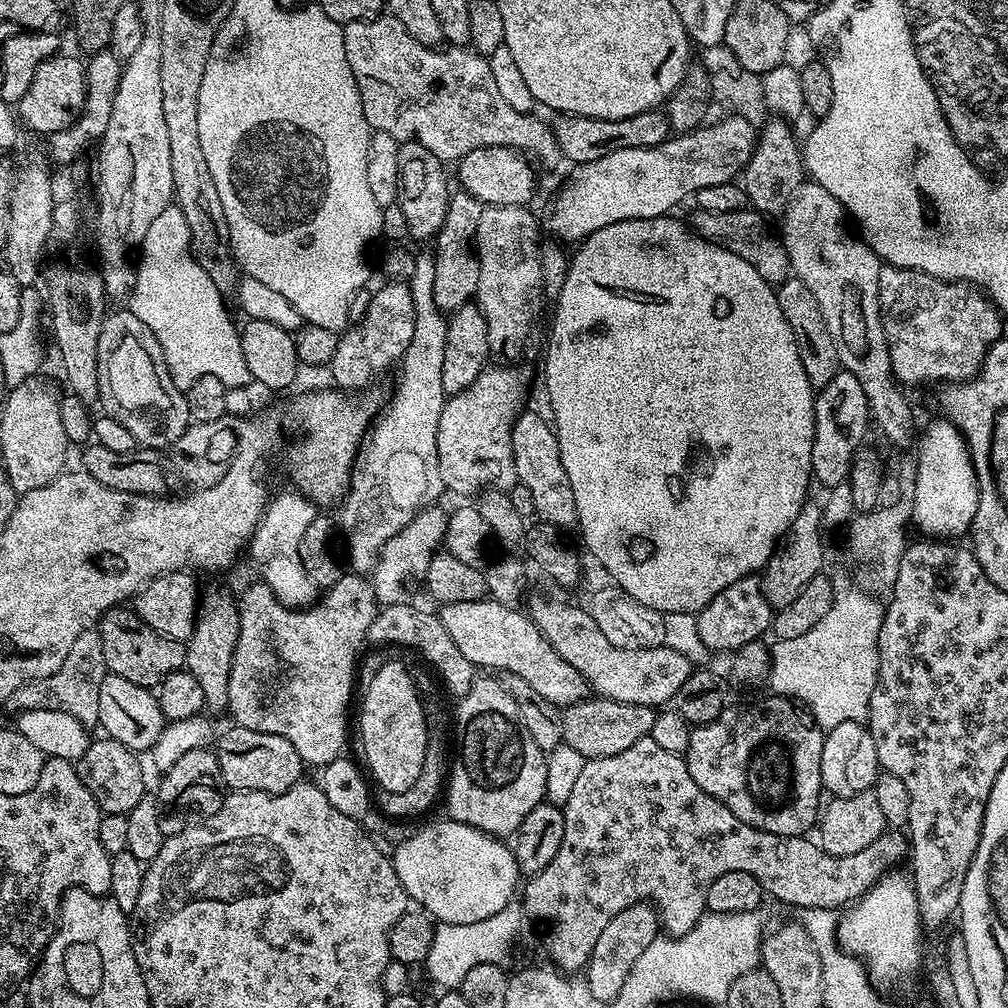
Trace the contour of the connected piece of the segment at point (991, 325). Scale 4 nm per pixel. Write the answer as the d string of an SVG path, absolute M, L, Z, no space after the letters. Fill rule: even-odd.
M884 264L878 274L878 286L880 287L880 321L884 323L884 333L888 339L888 353L892 363L892 374L901 385L936 384L935 386L940 386L945 382L958 384L961 380L971 380L982 366L982 362L986 358L992 343L1005 335L1006 328L1004 328L1004 324L1006 324L1006 320L1005 317L1000 315L1000 309L992 303L991 299L981 289L973 285L950 280L939 280L925 272L910 270L909 268L896 268L892 264Z

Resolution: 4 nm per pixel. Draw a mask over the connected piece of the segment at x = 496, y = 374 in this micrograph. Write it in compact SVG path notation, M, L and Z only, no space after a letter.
M485 366L458 394L447 397L438 418L438 462L445 489L451 492L511 490L518 482L512 453L512 427L525 407L528 380L514 366Z

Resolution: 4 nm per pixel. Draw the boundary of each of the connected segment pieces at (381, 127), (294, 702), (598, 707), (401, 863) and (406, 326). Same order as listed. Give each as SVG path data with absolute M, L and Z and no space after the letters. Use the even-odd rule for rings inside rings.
M381 14L374 20L350 22L343 25L343 30L346 62L350 62L350 70L358 82L362 114L366 114L366 122L373 132L385 132L401 142L418 142L445 162L459 161L470 150L486 146L514 148L529 157L537 156L544 164L558 160L556 136L551 127L547 123L544 125L536 114L514 110L514 106L503 100L494 82L494 74L490 74L487 56L473 52L468 46L448 46L443 50L422 46L422 42L418 42L418 38L410 38L406 26L390 14Z
M360 574L341 575L336 586L327 589L310 610L285 608L272 595L270 586L256 584L238 600L240 625L230 666L228 708L237 725L278 734L298 750L305 765L325 766L345 751L344 700L352 696L352 659L360 647L365 647L368 627L378 611L371 583Z
M585 698L579 700L577 704L567 705L560 714L560 739L566 746L571 746L573 750L578 750L585 760L594 758L610 758L610 754L619 754L621 750L626 750L638 742L638 738L649 735L654 726L656 708L638 706L630 702L614 702L603 698Z
M451 818L443 819L436 820L425 828L417 827L410 838L395 845L396 853L393 851L390 859L398 874L398 882L402 882L413 905L419 906L441 923L482 922L482 918L498 914L498 910L502 910L502 906L506 906L506 902L510 902L517 895L518 885L522 880L520 867L511 847L501 837L491 836L474 826L466 826Z
M384 282L384 285L373 294L360 316L360 324L353 323L339 333L337 349L334 350L330 363L332 370L331 383L340 390L368 390L373 387L372 383L387 370L388 367L399 365L404 356L406 346L410 346L410 338L414 336L414 302L412 290L404 282Z

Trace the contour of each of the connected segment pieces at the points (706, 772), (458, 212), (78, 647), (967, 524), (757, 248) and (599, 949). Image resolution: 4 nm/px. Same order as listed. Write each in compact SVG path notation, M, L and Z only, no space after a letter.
M768 694L757 704L725 706L722 714L712 722L695 725L688 734L686 759L690 778L694 778L710 798L718 798L734 818L742 818L742 822L770 834L802 836L809 831L807 828L811 824L813 827L817 823L822 808L820 763L823 741L824 732L807 707L787 696Z
M463 190L453 191L448 197L446 218L442 222L440 232L434 237L434 302L440 307L441 313L455 312L476 295L478 262L473 255L474 241L484 208L485 205L478 198L474 198L474 194Z
M89 630L84 632L70 646L70 654L66 654L66 662L50 678L38 678L29 684L22 685L7 703L9 709L16 708L17 713L26 710L62 710L62 714L70 714L78 718L85 726L99 725L98 718L98 690L102 686L106 675L102 646L100 645L99 631Z
M936 418L928 429L921 431L914 453L917 458L917 492L910 498L912 501L912 524L920 527L928 538L960 538L969 531L974 522L974 514L978 510L980 484L976 481L976 464L970 454L964 435L948 420Z
M748 206L738 210L726 210L722 214L701 208L696 208L693 213L690 227L703 240L708 240L712 244L718 245L719 248L730 250L730 254L738 254L738 258L742 258L748 265L754 266L754 270L758 270L758 274L762 274L762 278L766 278L766 282L770 285L778 286L783 280L789 279L788 255L784 245L774 235L773 229L772 232L768 229L768 224L764 221L767 219L761 213Z
M651 903L626 906L610 922L606 922L606 930L598 934L598 942L594 942L594 950L590 954L586 965L588 972L588 992L596 1000L611 1002L618 998L618 990L622 990L626 978L630 978L630 970L634 970L634 962L642 958L642 950L650 946L662 932L660 917L656 915L655 907Z

